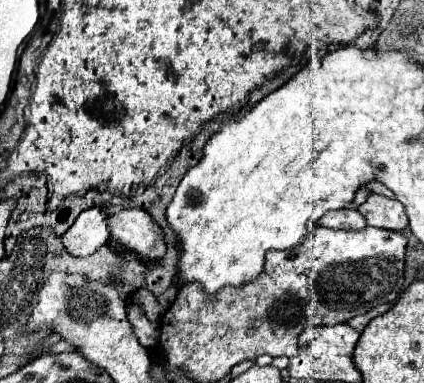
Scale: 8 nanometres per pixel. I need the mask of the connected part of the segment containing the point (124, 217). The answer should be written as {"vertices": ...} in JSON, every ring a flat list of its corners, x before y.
{"vertices":[[123,209,109,217,111,241,135,251,139,257,165,255,165,233,145,209]]}

